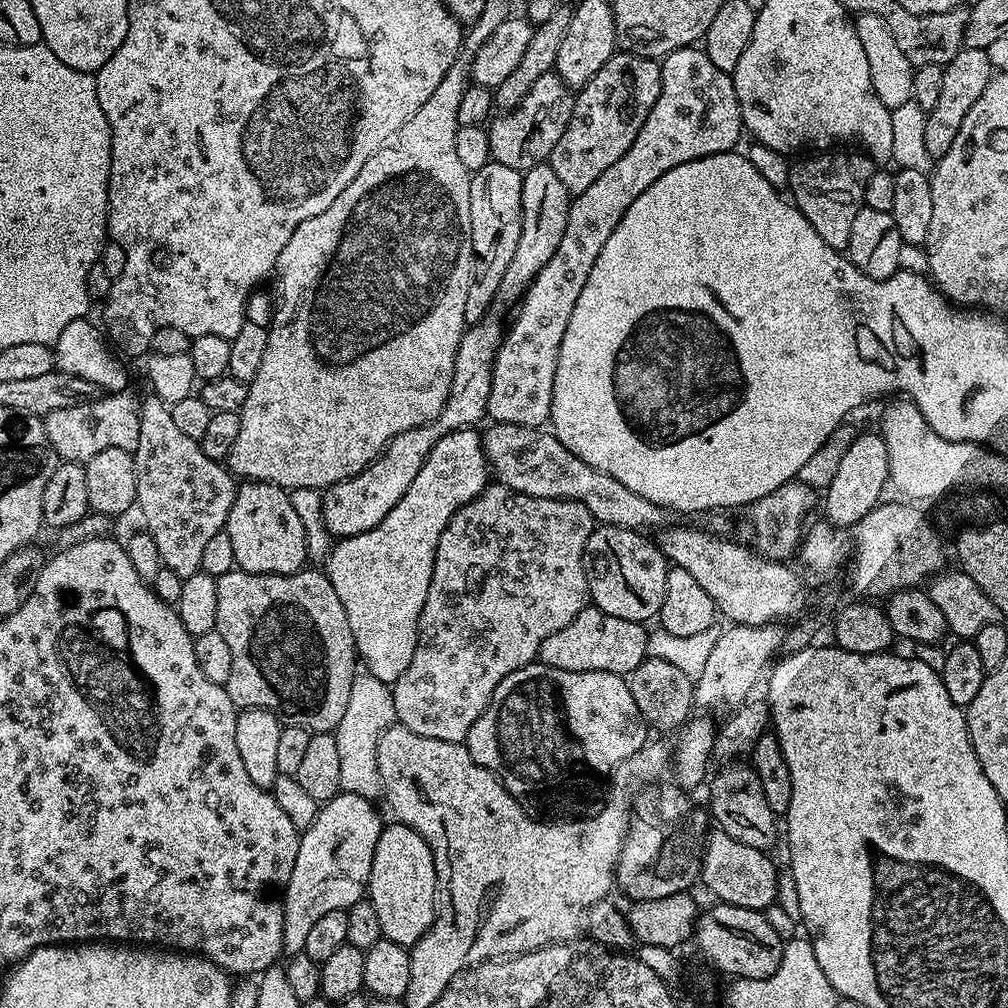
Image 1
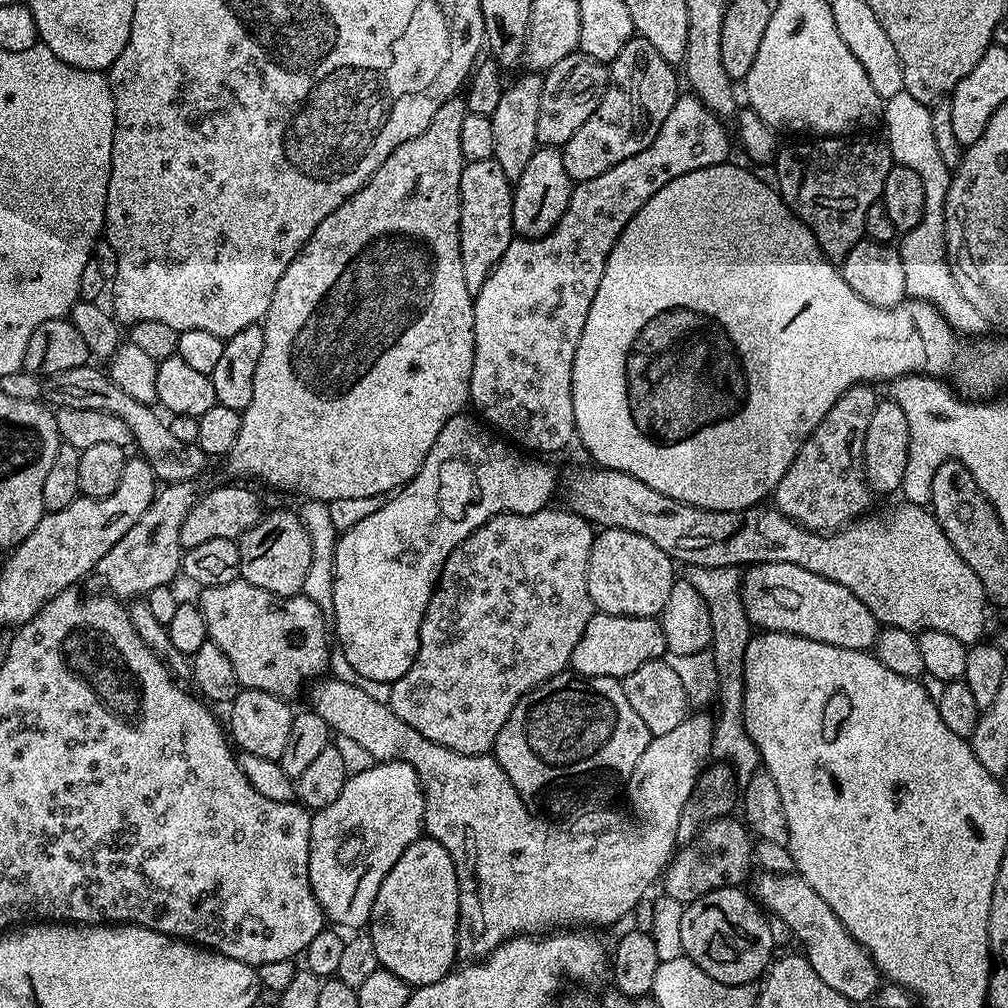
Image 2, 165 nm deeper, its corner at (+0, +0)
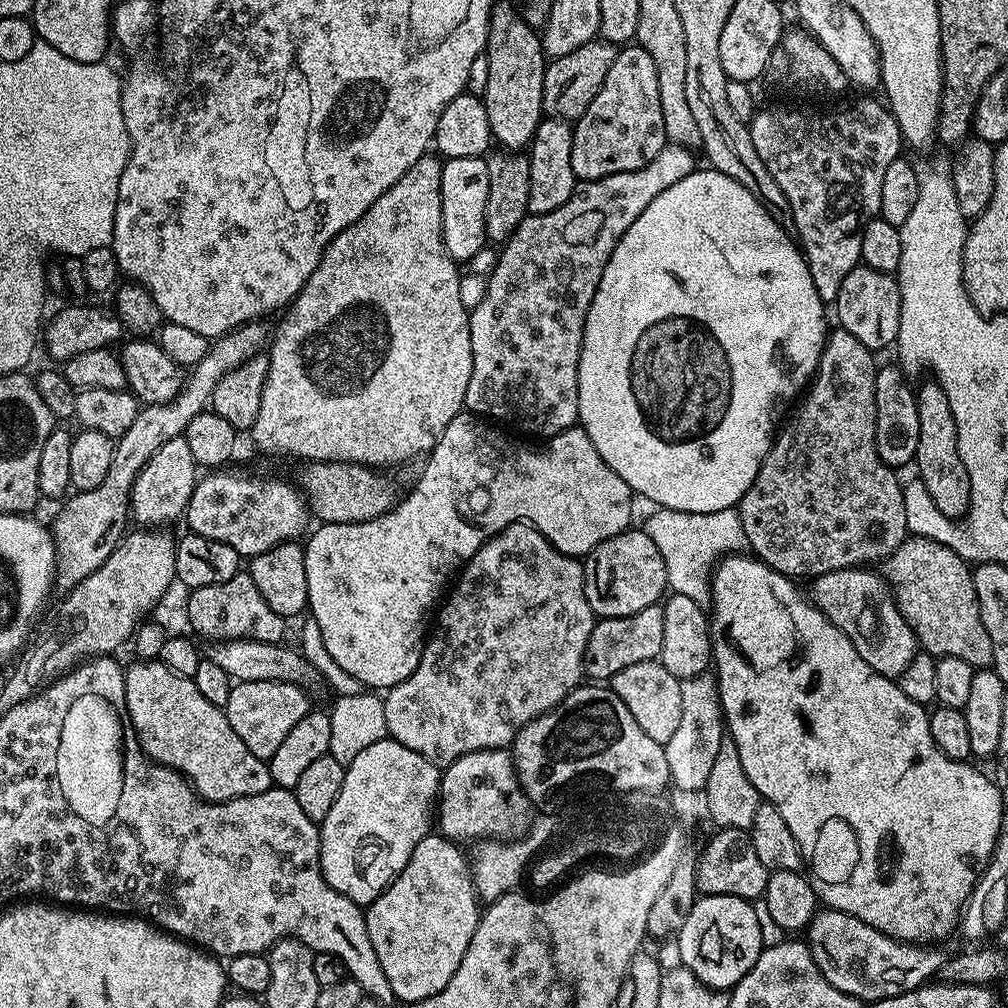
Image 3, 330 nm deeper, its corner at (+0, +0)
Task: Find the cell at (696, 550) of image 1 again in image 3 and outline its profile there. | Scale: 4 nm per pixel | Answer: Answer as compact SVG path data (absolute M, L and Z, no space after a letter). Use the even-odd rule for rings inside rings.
M867 567L843 568L830 574L822 574L811 581L810 599L854 642L854 650L878 674L898 678L906 666L916 657L918 645L912 628L896 605L896 597L888 586L887 580L879 571Z

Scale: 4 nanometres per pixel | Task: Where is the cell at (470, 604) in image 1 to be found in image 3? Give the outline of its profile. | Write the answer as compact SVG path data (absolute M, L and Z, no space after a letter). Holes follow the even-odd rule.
M527 522L511 524L502 529L498 535L491 536L466 561L462 571L455 577L446 599L439 605L439 612L440 617L437 618L436 624L434 620L434 627L430 632L431 639L425 643L424 653L414 670L414 674L410 674L410 678L398 682L398 686L387 689L386 695L383 697L388 736L397 740L402 746L414 750L414 754L422 754L431 764L447 766L458 758L462 758L462 754L470 754L474 750L507 749L518 733L531 720L538 718L543 712L549 712L551 708L558 707L575 688L581 687L582 679L580 680L580 676L585 675L584 655L586 654L586 646L590 642L592 627L596 625L598 619L586 598L584 565L577 557L567 556L559 552L552 545L552 541L547 540L531 524Z

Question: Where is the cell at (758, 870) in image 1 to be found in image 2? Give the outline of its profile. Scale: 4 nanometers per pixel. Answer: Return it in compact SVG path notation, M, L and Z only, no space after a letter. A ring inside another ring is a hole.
M760 874L756 880L754 896L771 915L786 922L794 940L804 947L801 948L803 955L808 957L814 974L818 974L818 978L822 978L822 982L826 982L830 990L838 990L838 994L845 996L849 1002L871 1001L875 997L876 990L882 983L876 963L872 961L867 950L857 940L853 940L846 926L842 926L842 922L834 914L834 910L830 910L830 906L826 906L826 902L818 898L810 882L806 882L798 874Z

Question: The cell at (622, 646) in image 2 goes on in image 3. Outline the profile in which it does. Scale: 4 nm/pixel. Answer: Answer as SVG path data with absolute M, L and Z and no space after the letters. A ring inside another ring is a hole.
M651 604L646 606L646 610L638 610L638 614L597 619L584 655L585 673L593 681L608 682L614 674L618 674L618 670L626 670L626 666L657 659L662 650L663 613L664 609L660 604Z

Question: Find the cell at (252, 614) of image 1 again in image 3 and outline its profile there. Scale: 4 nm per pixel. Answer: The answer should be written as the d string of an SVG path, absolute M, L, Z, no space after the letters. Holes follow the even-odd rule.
M244 570L236 572L234 578L229 578L227 582L191 589L189 616L192 632L197 637L205 636L208 642L249 638L268 640L270 636L268 628L280 628L286 624L285 617L274 614L274 610L266 606L262 594L258 594L251 576Z

